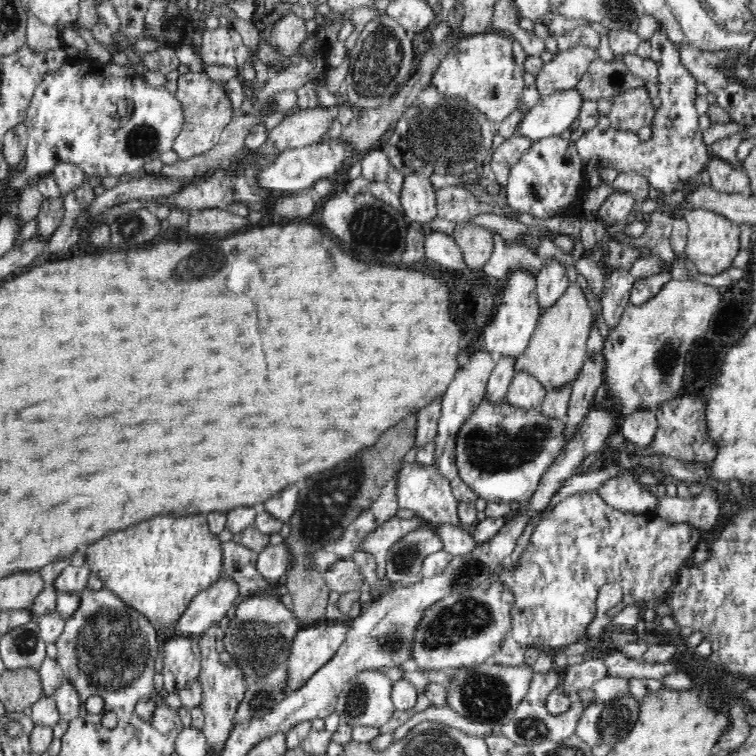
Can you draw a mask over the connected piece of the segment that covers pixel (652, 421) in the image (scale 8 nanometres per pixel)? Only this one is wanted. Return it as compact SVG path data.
M636 411L620 422L617 431L630 440L631 446L648 448L654 442L658 430L656 412Z

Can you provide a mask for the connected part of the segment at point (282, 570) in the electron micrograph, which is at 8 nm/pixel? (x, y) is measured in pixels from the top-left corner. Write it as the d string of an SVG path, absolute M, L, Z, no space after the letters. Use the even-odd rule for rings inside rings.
M286 542L266 545L258 553L256 571L270 584L271 589L284 579L290 566L290 551Z

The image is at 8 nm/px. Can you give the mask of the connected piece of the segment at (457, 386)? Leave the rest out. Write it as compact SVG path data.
M484 348L470 354L469 361L457 370L457 374L450 382L445 395L440 398L441 416L434 442L435 460L433 466L441 476L450 481L460 476L460 471L458 471L458 434L484 400L487 382L494 370L495 363L496 359L490 356L490 353Z

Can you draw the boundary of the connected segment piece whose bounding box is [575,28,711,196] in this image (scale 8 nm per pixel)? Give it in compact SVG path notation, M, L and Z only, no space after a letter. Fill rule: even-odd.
M664 30L655 32L651 42L650 58L658 63L660 72L659 97L662 104L656 109L653 118L652 138L648 142L640 142L636 133L628 130L616 130L609 127L602 132L597 127L584 131L583 136L575 142L577 151L585 163L585 170L614 168L618 173L635 170L643 174L652 188L656 188L666 196L674 194L682 184L697 181L702 170L710 164L708 146L702 139L702 131L698 128L700 115L696 111L694 101L697 98L697 81L680 64L678 45L668 39Z

